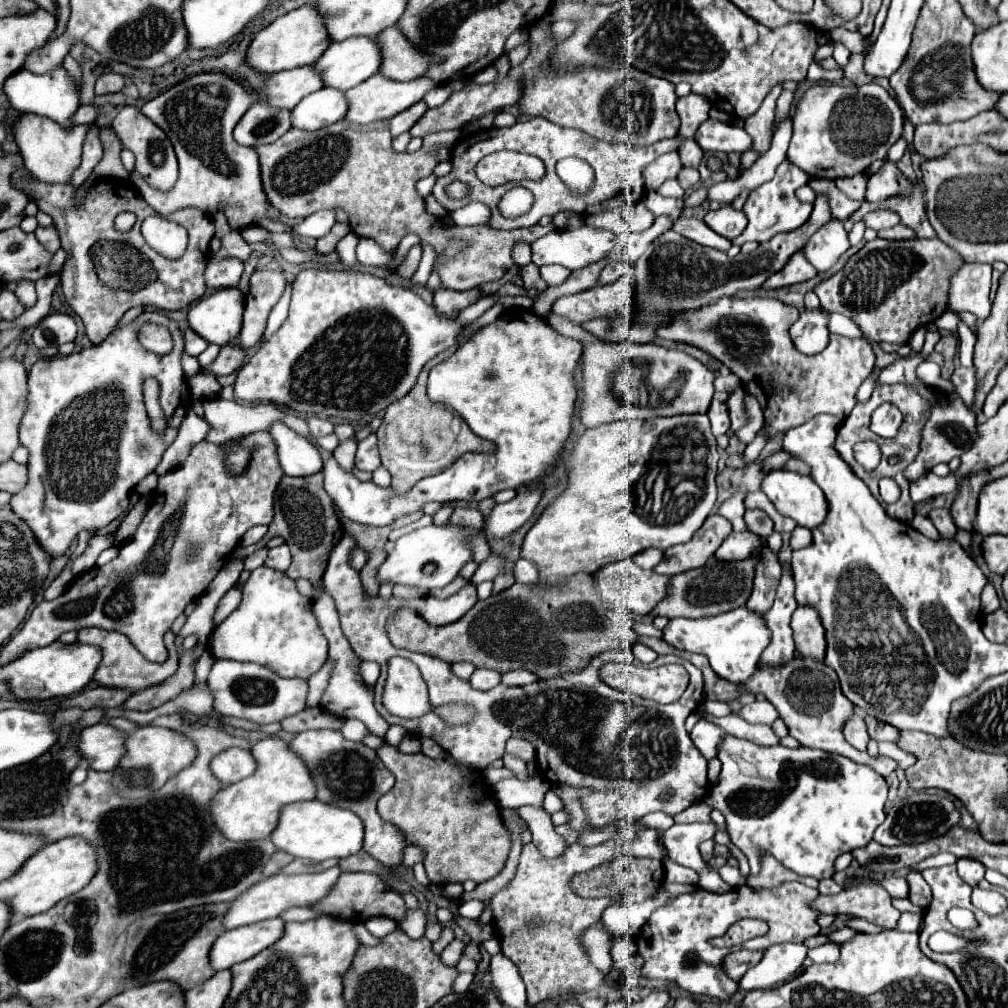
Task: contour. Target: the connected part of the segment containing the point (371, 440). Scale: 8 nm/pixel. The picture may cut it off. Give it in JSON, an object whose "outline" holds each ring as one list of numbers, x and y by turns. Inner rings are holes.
{"outline":[[370,434,366,440,358,442,356,468,364,472,374,472,378,466,380,466,380,456,376,448,376,434]]}

